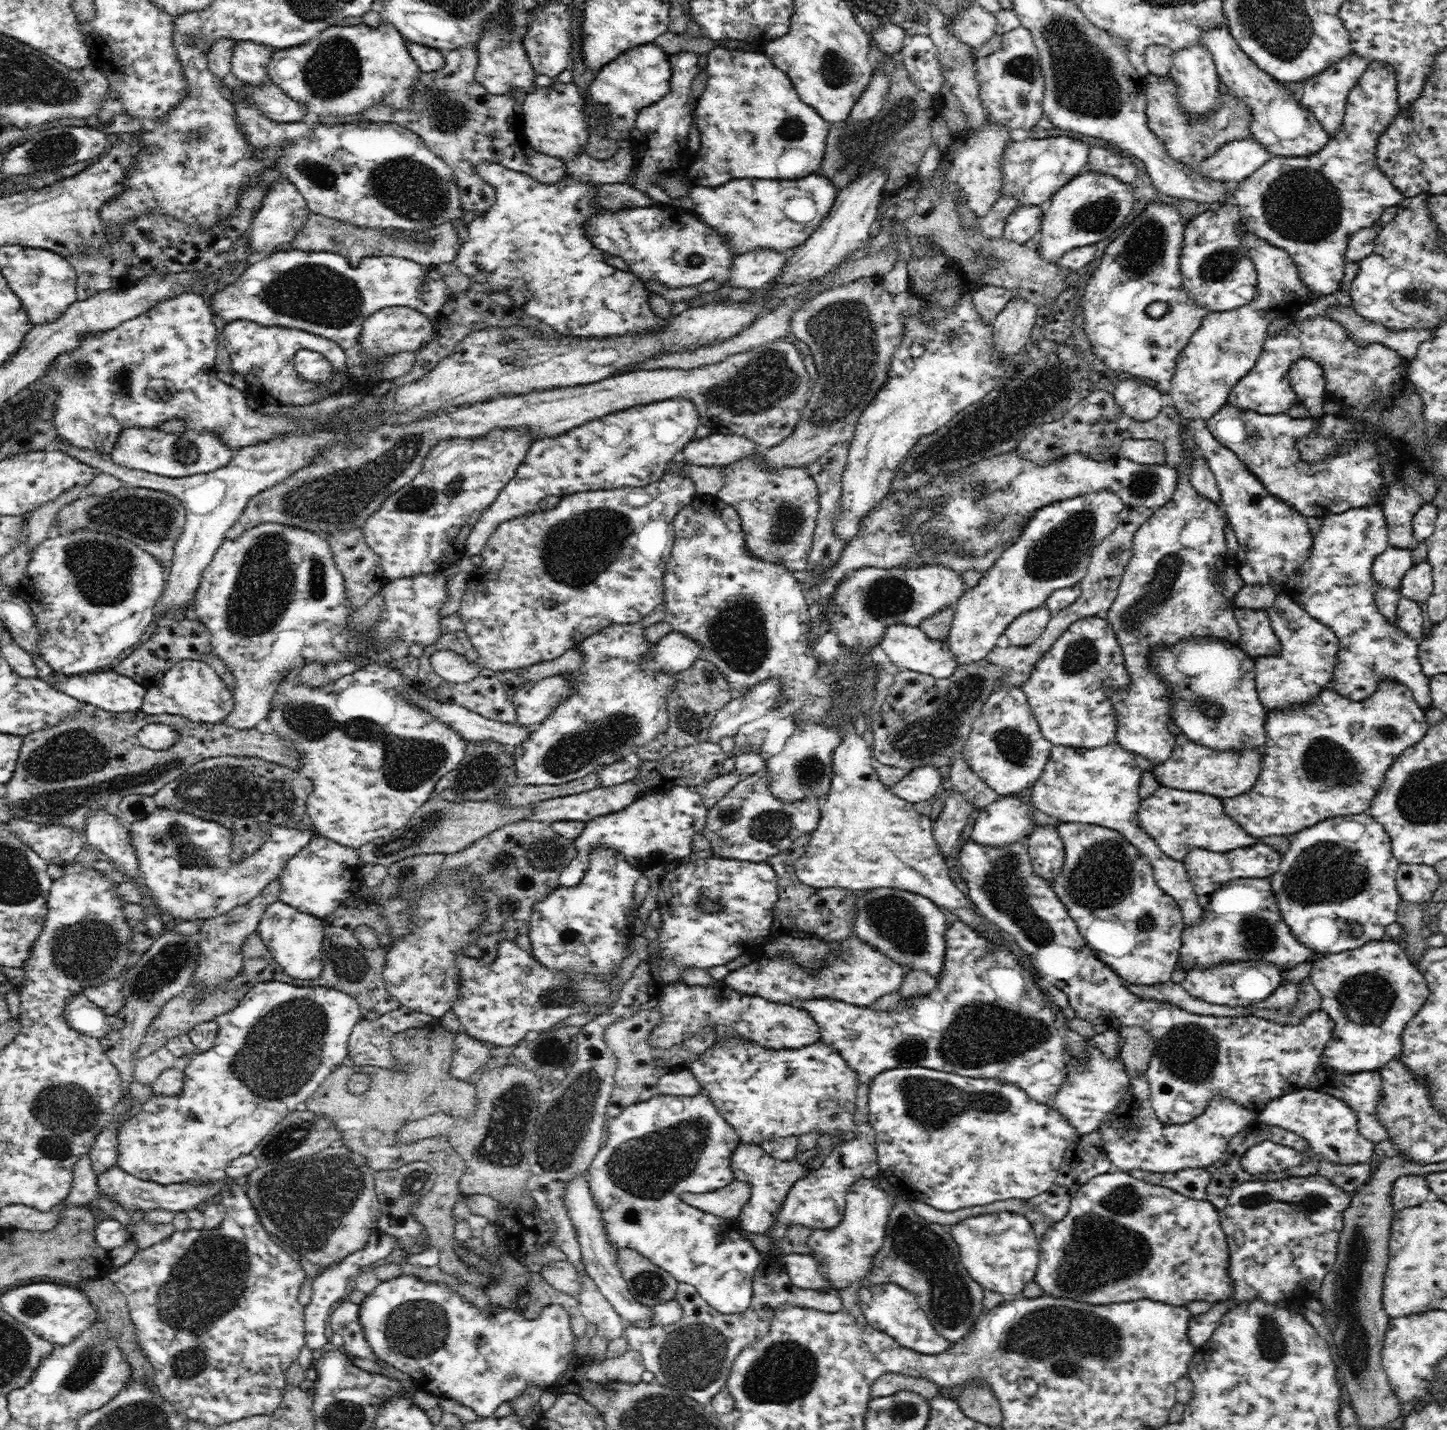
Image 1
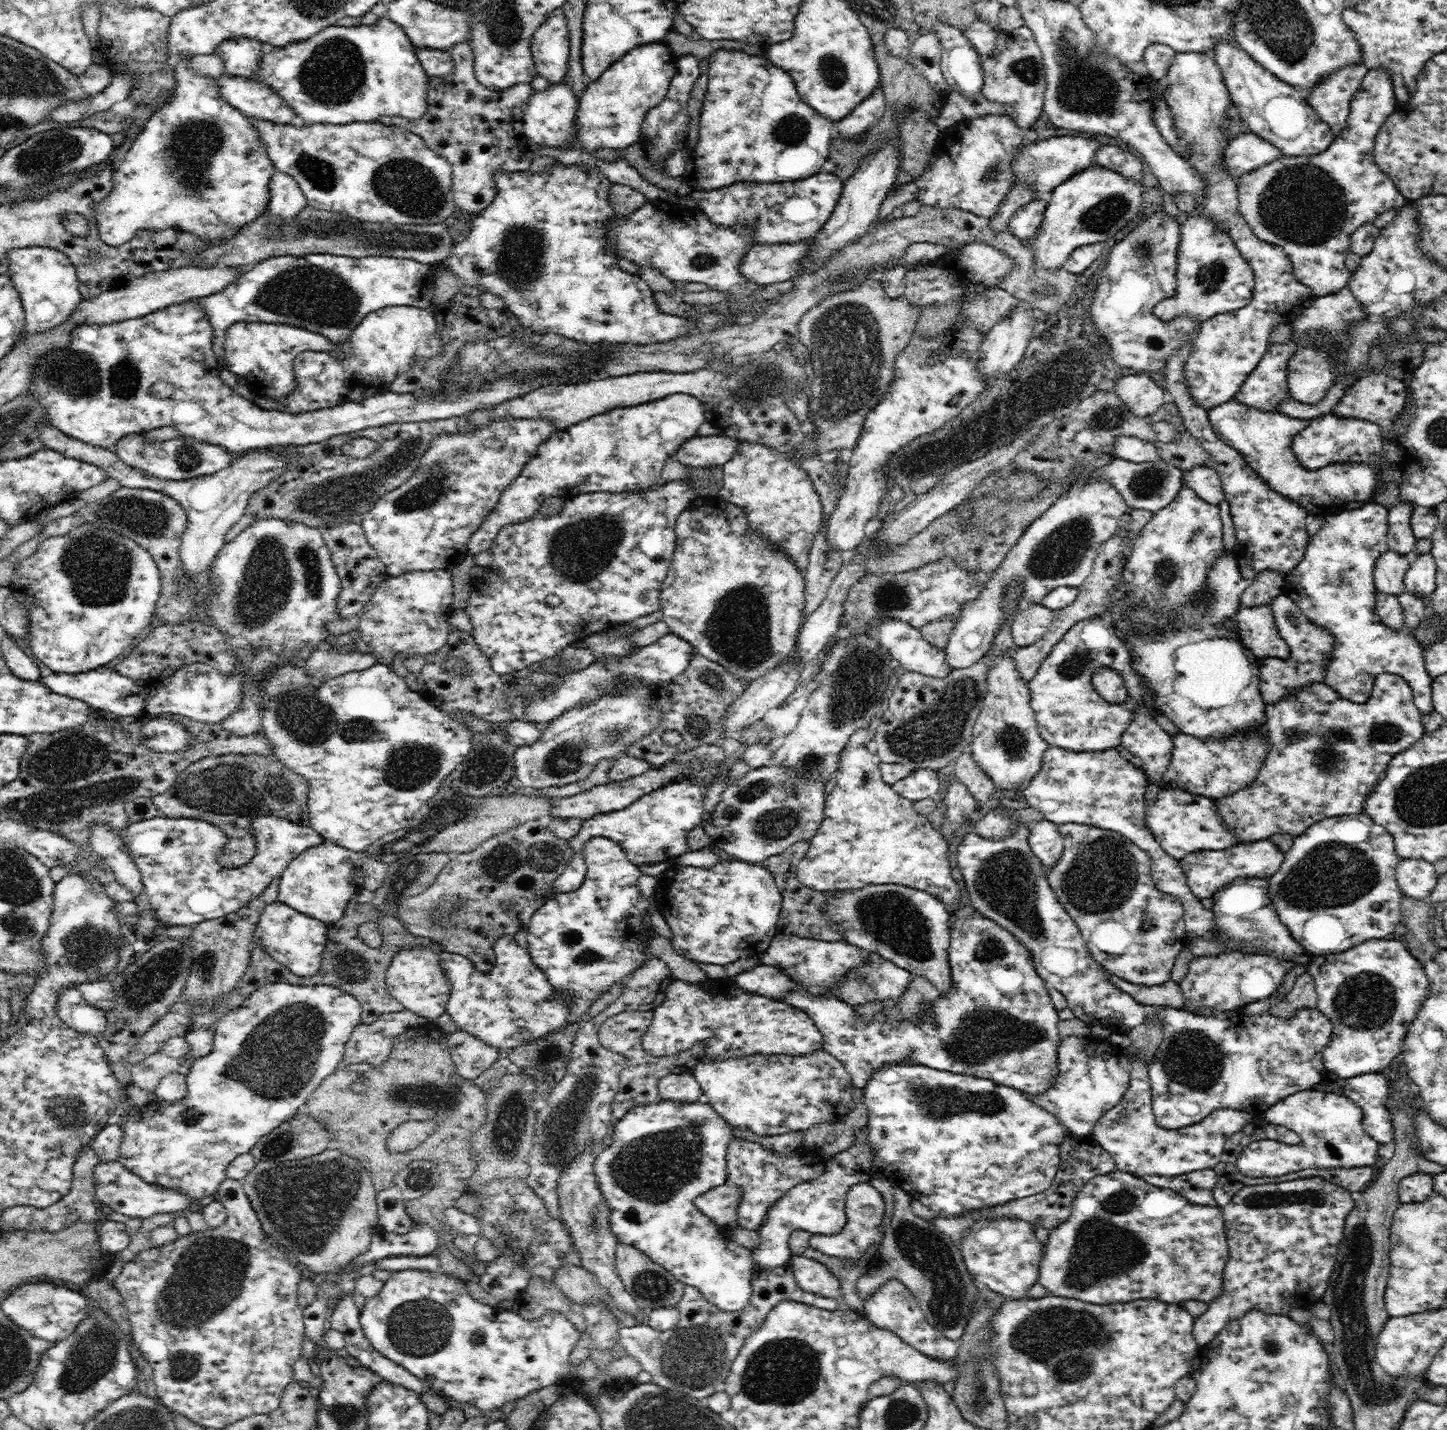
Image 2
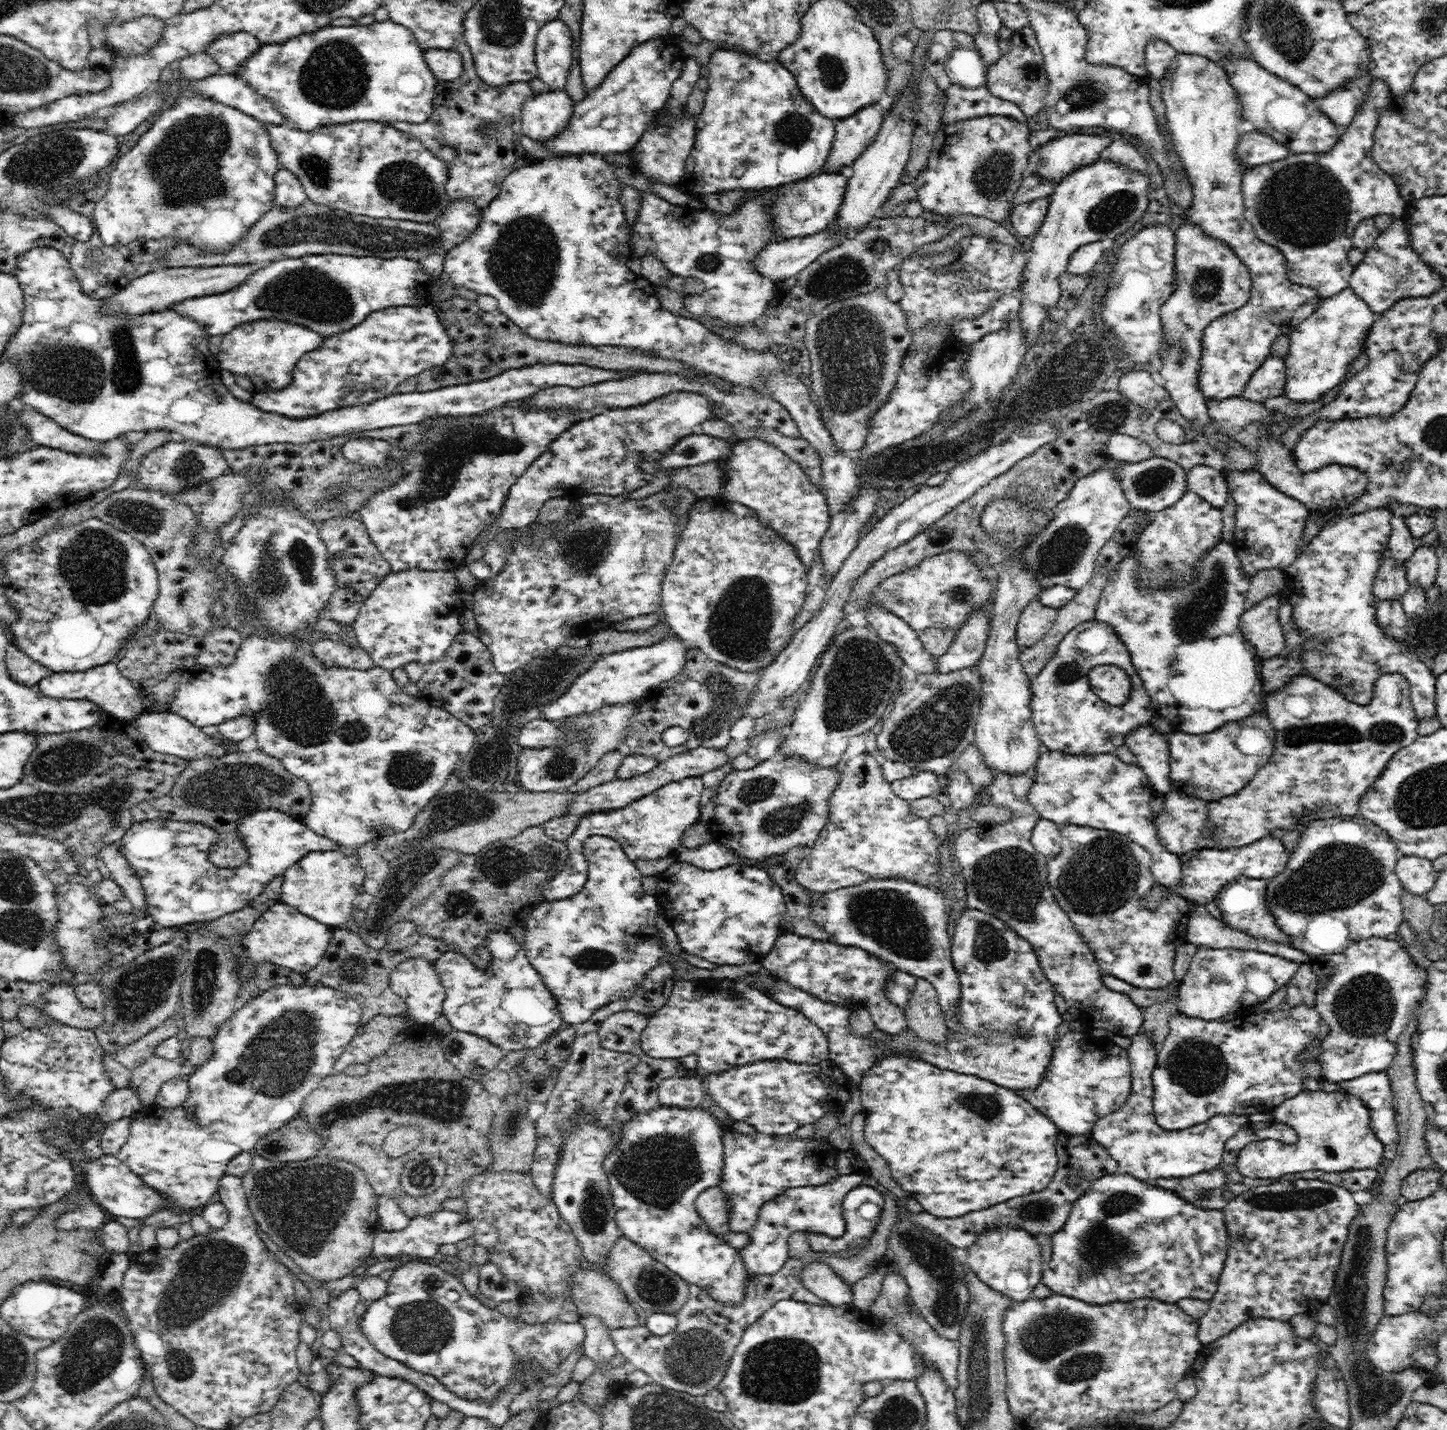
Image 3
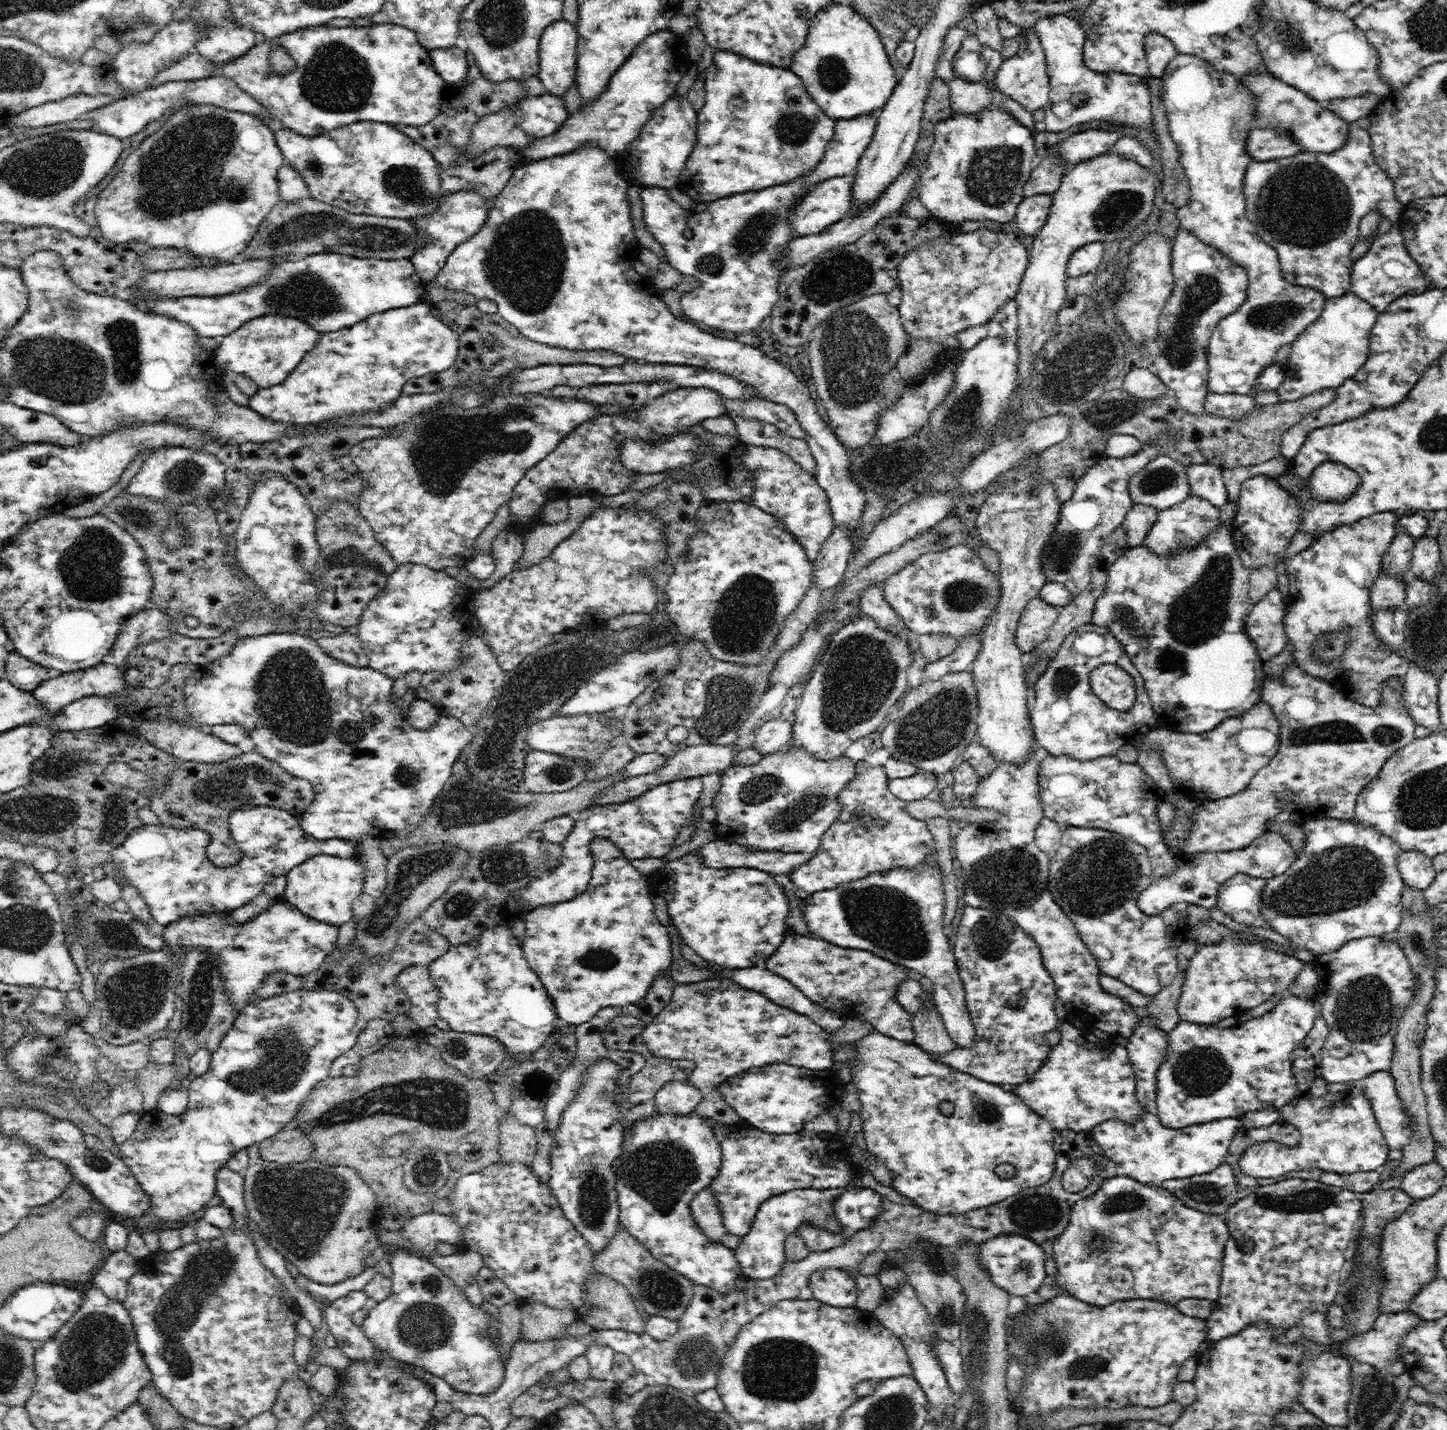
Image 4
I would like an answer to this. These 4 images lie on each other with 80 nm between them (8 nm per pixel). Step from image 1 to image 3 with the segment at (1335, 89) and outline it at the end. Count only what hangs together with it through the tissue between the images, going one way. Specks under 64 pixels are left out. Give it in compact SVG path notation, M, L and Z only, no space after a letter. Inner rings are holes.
M1366 72L1366 74L1360 74L1358 78L1346 82L1342 88L1330 90L1326 96L1315 100L1320 111L1338 125L1340 134L1348 128L1356 116L1358 106L1364 102L1364 98L1370 90L1370 82L1372 82L1372 76Z

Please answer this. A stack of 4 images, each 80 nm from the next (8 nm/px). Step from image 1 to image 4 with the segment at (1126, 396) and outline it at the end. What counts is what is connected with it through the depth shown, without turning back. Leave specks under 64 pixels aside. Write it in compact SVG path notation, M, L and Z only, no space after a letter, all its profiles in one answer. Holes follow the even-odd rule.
M1148 367L1130 370L1128 376L1124 377L1122 386L1131 396L1149 402L1170 393L1170 389L1164 385L1160 377L1152 374Z

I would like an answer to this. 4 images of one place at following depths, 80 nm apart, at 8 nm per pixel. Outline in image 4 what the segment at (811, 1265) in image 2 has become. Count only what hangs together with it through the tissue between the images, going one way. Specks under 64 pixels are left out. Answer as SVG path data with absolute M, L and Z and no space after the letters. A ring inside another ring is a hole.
M822 1268L810 1274L809 1289L812 1297L824 1304L841 1309L856 1306L858 1292L855 1278L848 1271L837 1268Z

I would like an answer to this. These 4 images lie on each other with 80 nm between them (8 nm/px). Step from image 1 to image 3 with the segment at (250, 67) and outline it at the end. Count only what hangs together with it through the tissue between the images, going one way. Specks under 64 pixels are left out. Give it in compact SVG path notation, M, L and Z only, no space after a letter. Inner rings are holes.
M233 32L221 34L211 45L207 46L206 53L219 64L222 72L233 75L239 74L246 59L250 58L262 43L249 32Z

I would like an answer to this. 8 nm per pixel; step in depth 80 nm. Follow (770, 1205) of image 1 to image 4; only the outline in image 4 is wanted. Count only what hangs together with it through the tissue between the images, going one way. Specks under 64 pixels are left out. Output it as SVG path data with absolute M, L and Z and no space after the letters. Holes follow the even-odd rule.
M746 1120L735 1124L723 1124L712 1121L713 1131L721 1146L722 1160L718 1174L712 1179L710 1190L713 1190L717 1205L719 1206L727 1232L739 1237L748 1235L752 1229L756 1213L760 1205L770 1197L778 1196L784 1192L800 1188L844 1188L854 1180L854 1173L848 1167L850 1157L830 1158L827 1156L826 1146L830 1142L836 1147L844 1147L839 1138L840 1133L806 1131L787 1135L770 1134L756 1128Z

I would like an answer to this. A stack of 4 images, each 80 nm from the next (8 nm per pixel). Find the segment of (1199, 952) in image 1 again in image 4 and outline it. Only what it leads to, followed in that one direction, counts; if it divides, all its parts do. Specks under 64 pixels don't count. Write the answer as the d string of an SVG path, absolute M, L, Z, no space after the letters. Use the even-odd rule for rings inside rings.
M1234 874L1232 879L1219 886L1216 906L1236 922L1243 922L1248 927L1271 928L1267 922L1261 921L1261 896L1266 884L1267 880L1264 878L1253 878L1246 874Z

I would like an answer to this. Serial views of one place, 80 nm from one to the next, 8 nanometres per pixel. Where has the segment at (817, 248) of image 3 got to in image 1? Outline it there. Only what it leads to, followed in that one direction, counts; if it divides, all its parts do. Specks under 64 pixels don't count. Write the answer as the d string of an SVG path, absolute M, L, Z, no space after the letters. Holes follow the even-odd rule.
M756 247L750 252L737 254L731 267L731 280L726 286L748 290L764 288L781 276L791 251L778 253Z

